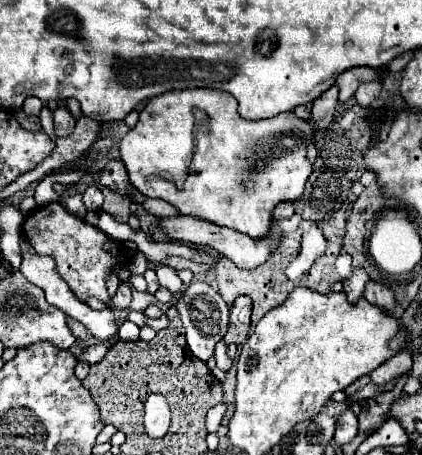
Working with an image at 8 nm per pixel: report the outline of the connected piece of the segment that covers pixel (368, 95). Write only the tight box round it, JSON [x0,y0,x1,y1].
[355,82,381,108]

